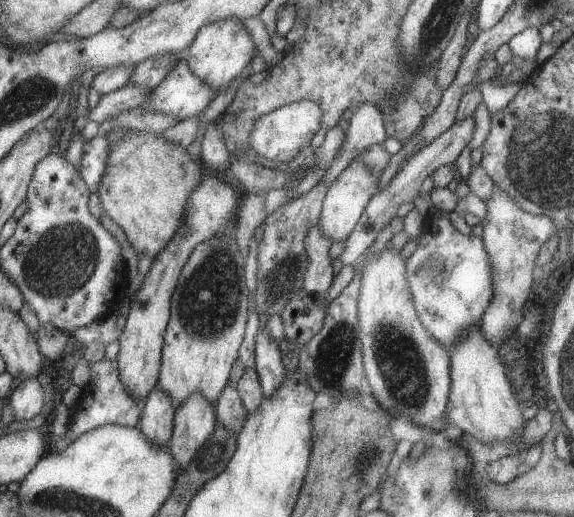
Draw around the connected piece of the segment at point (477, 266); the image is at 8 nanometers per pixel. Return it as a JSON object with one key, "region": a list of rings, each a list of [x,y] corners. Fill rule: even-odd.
{"region":[[[429,213],[423,217],[421,228],[417,248],[405,259],[405,278],[423,328],[449,351],[459,338],[457,334],[481,324],[481,314],[491,302],[490,260],[481,237],[461,234],[445,216],[435,218]]]}

